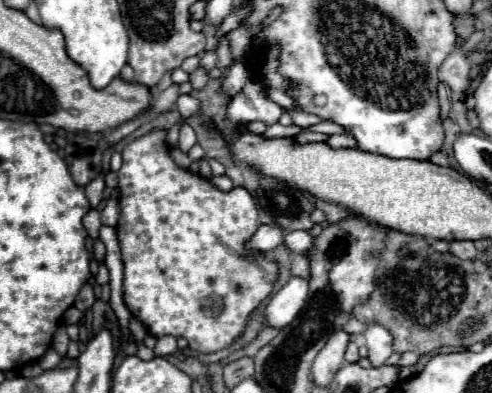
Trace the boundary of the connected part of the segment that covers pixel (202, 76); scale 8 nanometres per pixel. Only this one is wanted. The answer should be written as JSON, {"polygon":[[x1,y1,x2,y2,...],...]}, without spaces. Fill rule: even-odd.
{"polygon":[[196,68,192,74,190,74,190,84,196,88,196,90,200,90,200,88,204,88,206,86,206,82,208,82,208,72,204,70,204,68]]}

